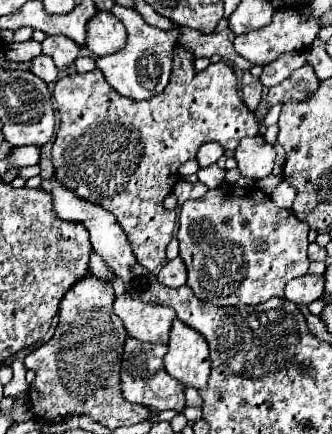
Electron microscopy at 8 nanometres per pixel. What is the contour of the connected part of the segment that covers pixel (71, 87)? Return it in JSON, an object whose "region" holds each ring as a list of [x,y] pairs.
{"region":[[[175,50],[169,86],[161,94],[143,102],[135,102],[117,94],[97,68],[87,74],[63,76],[53,88],[53,98],[57,100],[57,112],[61,118],[59,132],[53,142],[53,164],[57,180],[69,186],[69,190],[73,190],[79,198],[109,210],[123,228],[137,262],[151,272],[167,262],[165,248],[173,236],[177,214],[167,210],[163,200],[179,180],[179,166],[195,158],[201,144],[219,142],[225,150],[235,150],[245,136],[259,134],[259,122],[255,120],[255,114],[239,98],[235,70],[225,62],[217,62],[209,64],[203,72],[195,72],[193,60],[195,58],[189,52]]]}

